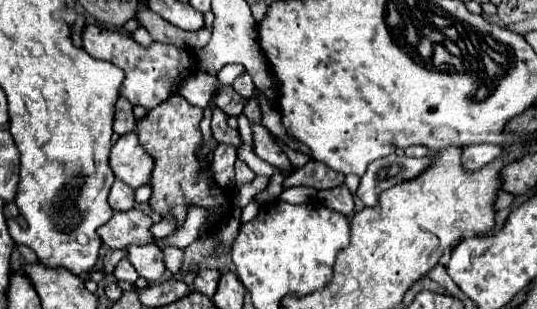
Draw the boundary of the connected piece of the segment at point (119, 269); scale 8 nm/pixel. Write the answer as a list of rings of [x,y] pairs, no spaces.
[[[122,258],[120,262],[118,262],[118,266],[114,268],[114,276],[118,278],[118,280],[126,280],[126,282],[136,282],[136,278],[138,278],[138,272],[134,270],[134,266],[130,264],[130,260],[128,258]]]

